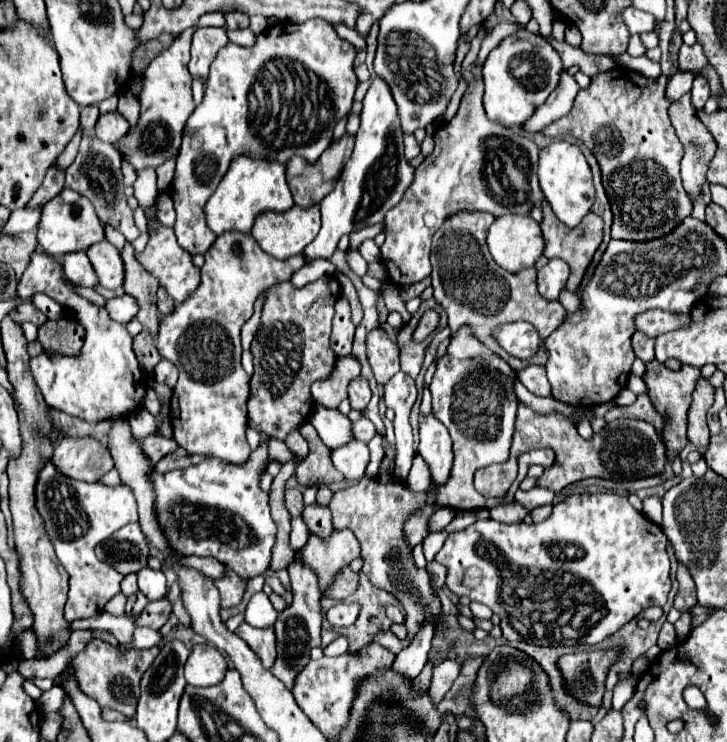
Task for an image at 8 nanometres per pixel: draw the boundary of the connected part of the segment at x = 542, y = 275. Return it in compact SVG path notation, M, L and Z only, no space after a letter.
M552 259L544 269L538 271L538 291L544 299L556 301L566 289L570 269L562 259Z

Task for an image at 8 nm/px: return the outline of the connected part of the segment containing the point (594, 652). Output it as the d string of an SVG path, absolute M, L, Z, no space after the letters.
M590 649L562 655L558 659L558 667L566 677L570 693L598 707L604 695L604 679L608 665L616 659L616 649Z

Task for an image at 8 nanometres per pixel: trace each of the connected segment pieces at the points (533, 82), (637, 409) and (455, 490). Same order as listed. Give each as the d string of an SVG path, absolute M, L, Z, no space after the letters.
M526 29L506 37L496 49L490 51L484 61L484 111L488 119L508 127L520 127L532 111L548 99L548 95L558 87L560 73L564 71L562 59L556 49L538 33Z
M638 395L638 399L628 407L618 407L618 405L612 407L606 413L604 419L614 421L614 419L620 419L620 417L632 417L632 419L642 419L642 421L652 423L656 427L658 437L662 437L662 431L664 431L664 425L666 425L666 419L662 415L658 415L658 411L652 407L648 395Z
M462 325L456 333L452 333L446 355L438 357L438 367L430 383L432 393L432 411L446 425L452 437L454 463L446 483L436 489L436 503L440 507L450 507L456 511L472 511L472 509L492 509L494 505L504 505L514 501L514 493L522 479L526 477L532 465L550 467L554 457L546 455L548 451L534 451L530 463L520 463L522 469L516 477L516 483L510 487L506 497L498 501L490 501L476 493L472 481L474 473L480 467L488 467L492 463L504 463L508 459L508 449L512 443L518 397L514 393L514 381L518 373L500 359L494 351L488 351L484 343L478 341L470 325Z

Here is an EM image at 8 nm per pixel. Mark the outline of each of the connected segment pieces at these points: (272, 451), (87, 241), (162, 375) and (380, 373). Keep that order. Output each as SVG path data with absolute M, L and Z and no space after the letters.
M271 439L269 441L267 464L275 460L281 464L284 464L292 459L294 459L294 456L289 451L289 449L287 448L284 442L280 442L276 439Z
M62 189L54 199L50 199L42 207L42 219L38 223L38 245L48 255L60 259L62 255L72 251L86 251L90 245L102 239L104 239L104 227L96 217L92 203L84 195L72 189Z
M162 359L156 369L154 369L154 379L158 383L164 383L168 387L174 387L176 385L176 379L178 379L178 369L174 363L170 363L168 359Z
M382 329L370 331L366 345L368 345L368 361L374 371L376 381L380 385L388 383L392 379L392 375L396 375L400 371L398 357L396 357L398 347L386 337L386 333Z

